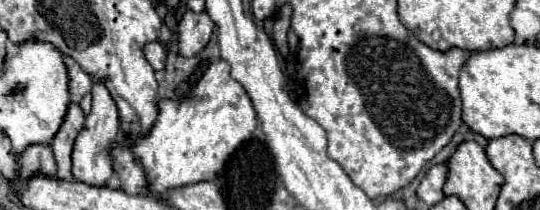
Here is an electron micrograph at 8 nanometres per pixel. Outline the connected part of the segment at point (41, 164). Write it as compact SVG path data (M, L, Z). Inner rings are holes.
M31 144L21 154L21 176L31 176L31 172L43 172L47 176L57 174L57 162L49 144Z

